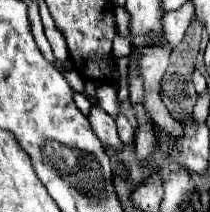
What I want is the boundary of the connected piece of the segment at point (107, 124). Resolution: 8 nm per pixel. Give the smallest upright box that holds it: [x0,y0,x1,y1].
[89,106,125,150]

